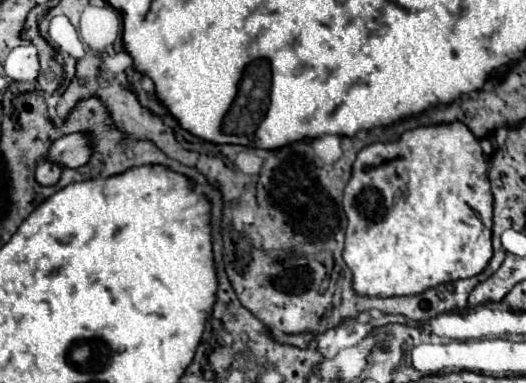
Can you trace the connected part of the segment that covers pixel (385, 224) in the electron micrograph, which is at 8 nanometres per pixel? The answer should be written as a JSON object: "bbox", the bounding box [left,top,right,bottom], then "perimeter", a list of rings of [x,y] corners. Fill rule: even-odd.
{"bbox":[343,123,493,297],"perimeter":[[[451,123],[451,125],[433,125],[433,127],[417,127],[407,133],[403,133],[397,141],[391,143],[373,143],[365,147],[357,161],[353,163],[353,175],[345,187],[343,197],[343,211],[347,215],[347,233],[345,233],[345,249],[343,249],[343,261],[353,273],[353,291],[357,295],[365,297],[409,297],[419,295],[435,285],[467,279],[479,275],[489,259],[493,257],[491,247],[491,217],[493,217],[493,195],[491,185],[487,177],[487,161],[483,159],[483,151],[479,147],[477,137],[463,125],[463,123]]]}

